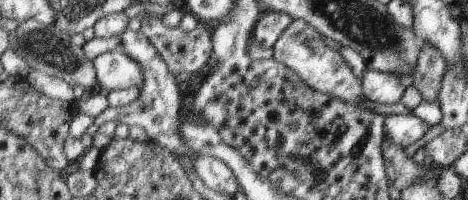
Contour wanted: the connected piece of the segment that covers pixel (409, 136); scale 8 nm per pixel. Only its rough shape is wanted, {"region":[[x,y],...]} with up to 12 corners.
{"region":[[415,115],[384,116],[384,137],[401,149],[430,125]]}

